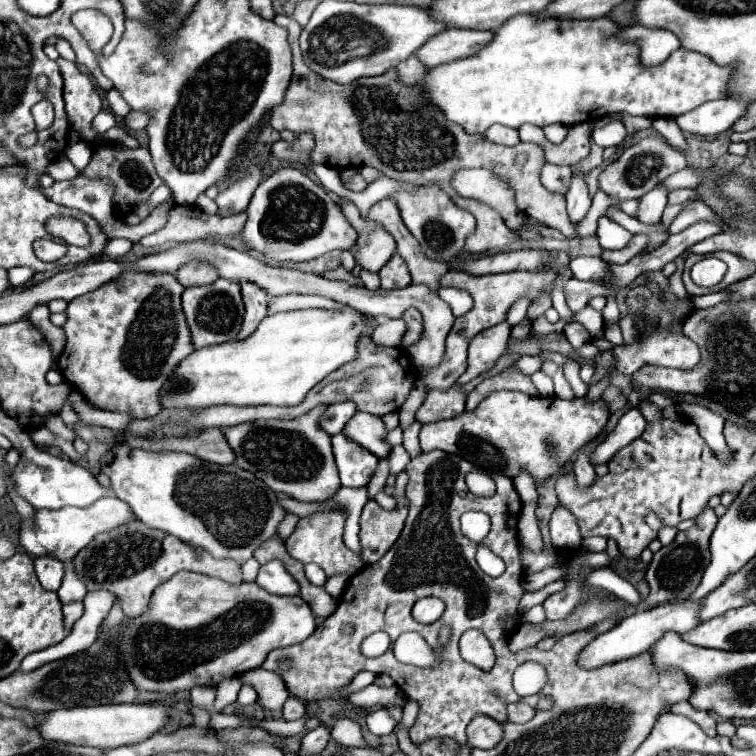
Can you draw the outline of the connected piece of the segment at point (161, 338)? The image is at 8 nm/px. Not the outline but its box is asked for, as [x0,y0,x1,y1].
[58,270,194,420]

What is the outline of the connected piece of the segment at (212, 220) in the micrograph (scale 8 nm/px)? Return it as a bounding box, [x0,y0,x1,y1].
[140,206,246,246]

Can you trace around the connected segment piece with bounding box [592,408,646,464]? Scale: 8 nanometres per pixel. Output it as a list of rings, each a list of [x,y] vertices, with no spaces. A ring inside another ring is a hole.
[[[630,408],[618,420],[616,428],[610,434],[606,434],[606,438],[596,446],[594,456],[592,456],[592,464],[608,462],[616,450],[620,450],[626,444],[630,444],[632,440],[636,440],[644,432],[644,426],[646,426],[646,420],[640,414],[640,410],[638,408]]]

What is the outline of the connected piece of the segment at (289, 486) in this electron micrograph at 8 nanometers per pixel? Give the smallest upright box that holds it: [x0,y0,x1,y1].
[222,406,340,502]

